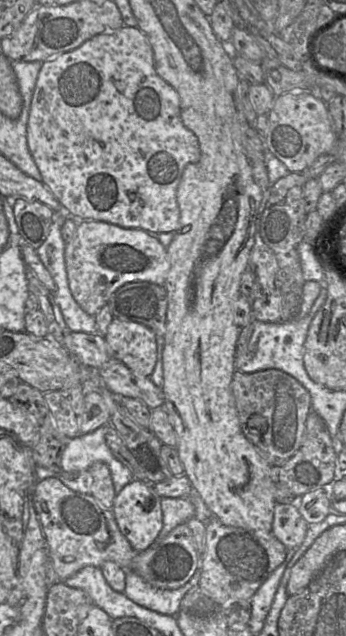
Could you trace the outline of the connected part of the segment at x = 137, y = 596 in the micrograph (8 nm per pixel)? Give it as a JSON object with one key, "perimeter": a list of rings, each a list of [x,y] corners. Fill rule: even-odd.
{"perimeter":[[[199,558],[197,570],[190,580],[178,589],[169,590],[156,588],[135,572],[126,570],[124,594],[142,607],[160,614],[176,616],[187,591],[198,585],[201,572],[202,560]]]}

